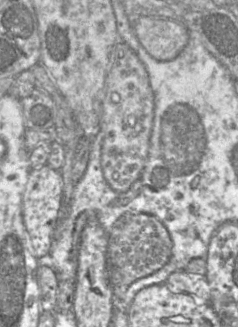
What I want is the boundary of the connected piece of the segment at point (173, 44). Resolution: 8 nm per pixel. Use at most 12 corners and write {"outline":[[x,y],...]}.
{"outline":[[131,19],[139,43],[158,61],[175,59],[188,29],[169,19]]}

